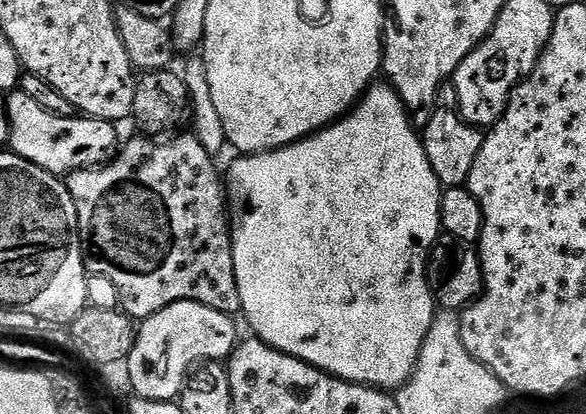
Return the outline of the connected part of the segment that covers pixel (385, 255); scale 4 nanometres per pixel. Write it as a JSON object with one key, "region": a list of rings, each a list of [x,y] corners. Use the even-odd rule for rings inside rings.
{"region":[[[374,83],[341,120],[334,121],[327,128],[282,149],[238,156],[238,161],[230,163],[229,174],[226,172],[223,177],[223,188],[227,194],[227,216],[233,234],[235,283],[239,287],[241,313],[249,320],[250,327],[257,332],[254,333],[256,340],[265,341],[281,353],[298,357],[300,361],[314,365],[316,369],[322,369],[332,377],[342,377],[344,381],[353,381],[356,385],[372,385],[375,389],[386,391],[396,391],[409,381],[409,376],[417,366],[423,339],[427,339],[427,331],[431,331],[435,316],[435,293],[432,288],[429,290],[429,281],[425,278],[425,264],[429,261],[429,252],[432,251],[437,236],[442,236],[443,233],[443,186],[427,159],[422,134],[413,130],[409,116],[410,110],[392,85]]]}

